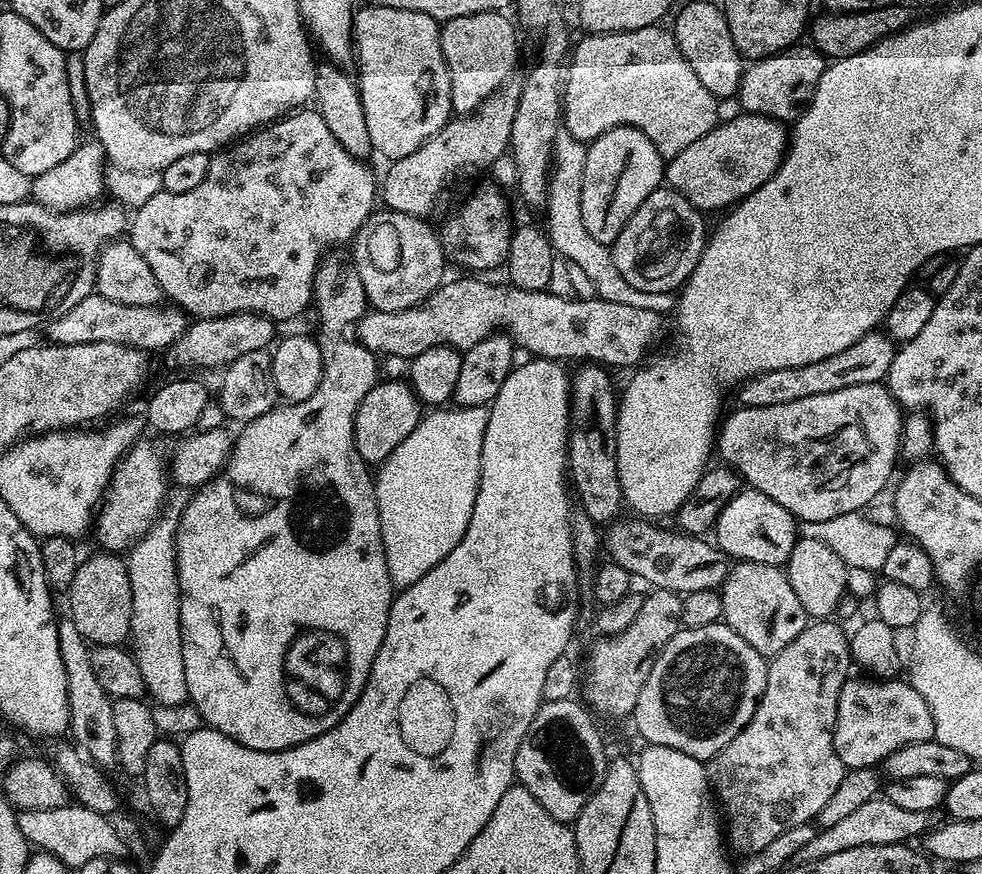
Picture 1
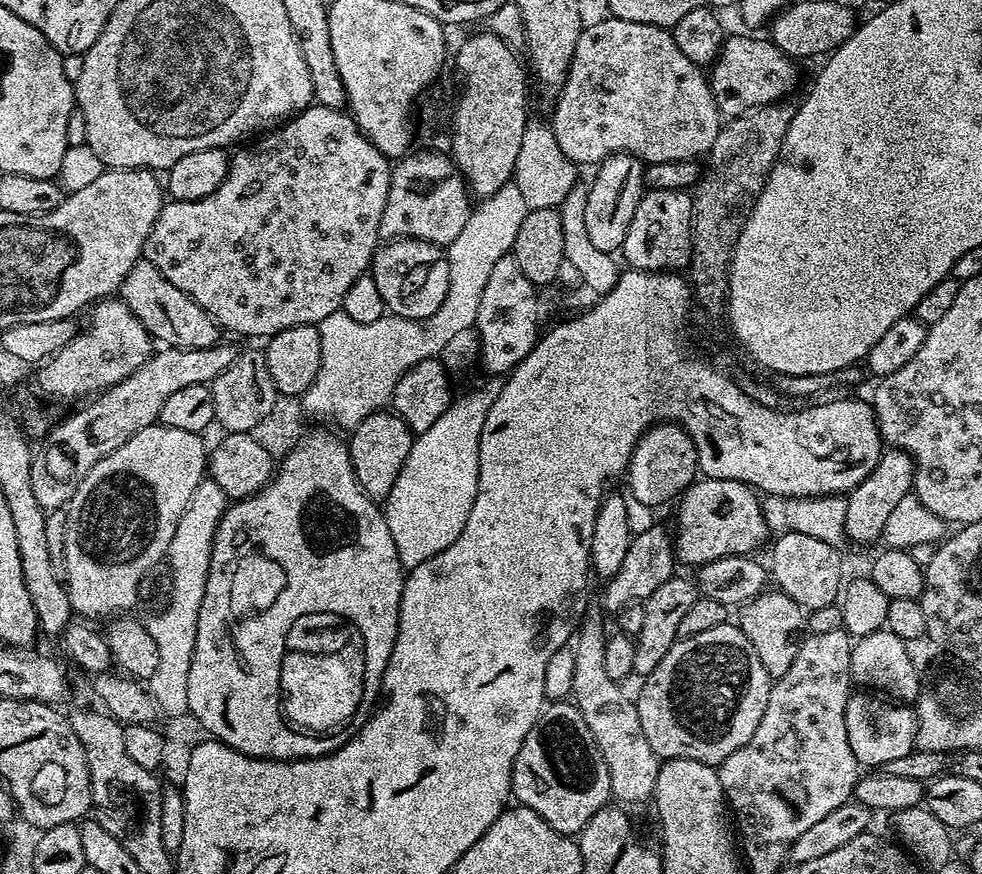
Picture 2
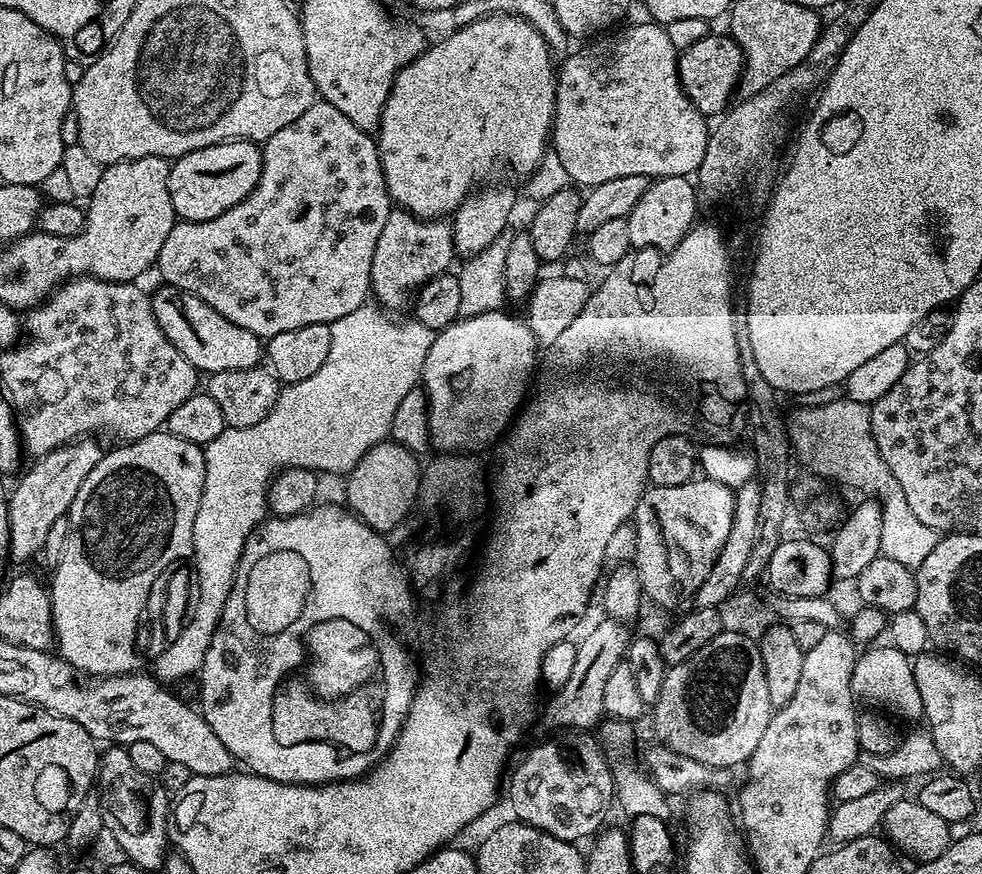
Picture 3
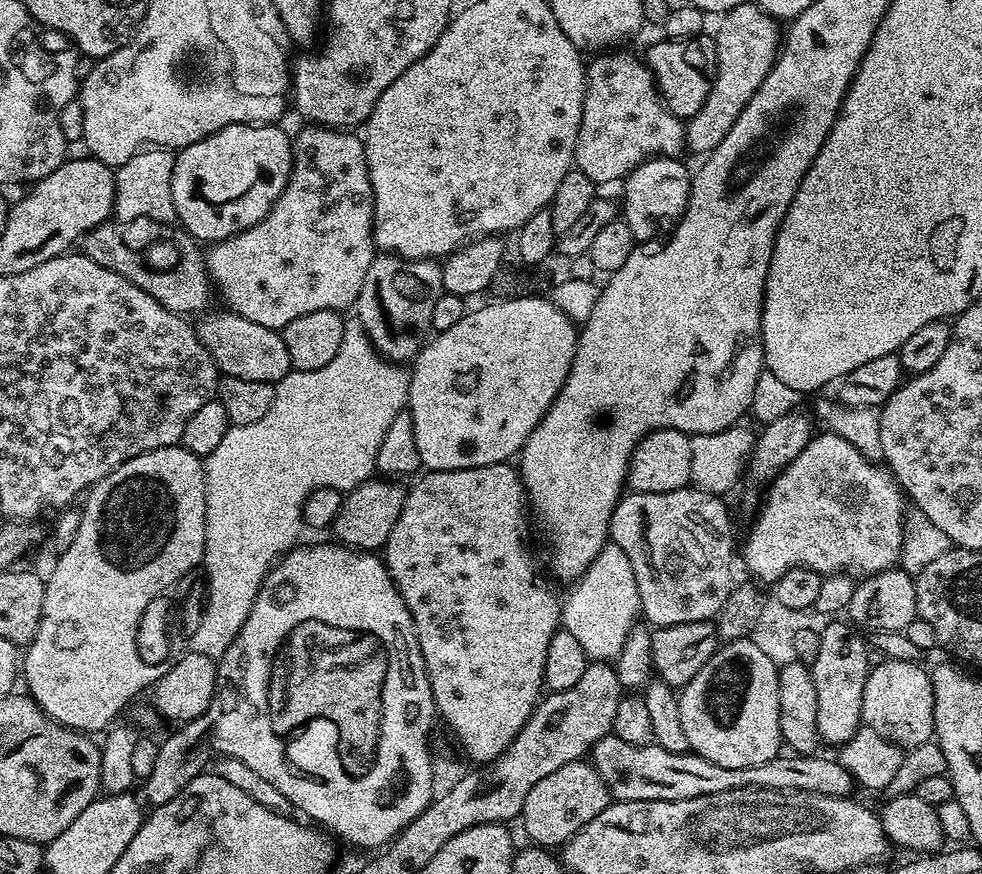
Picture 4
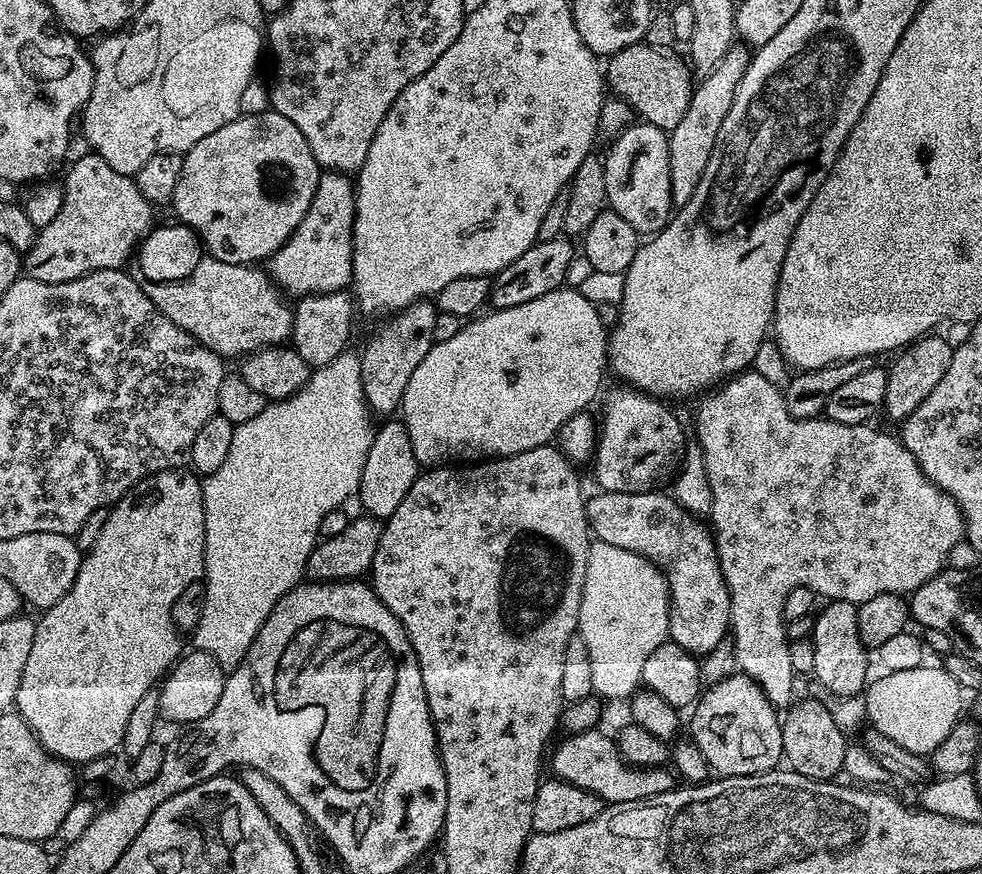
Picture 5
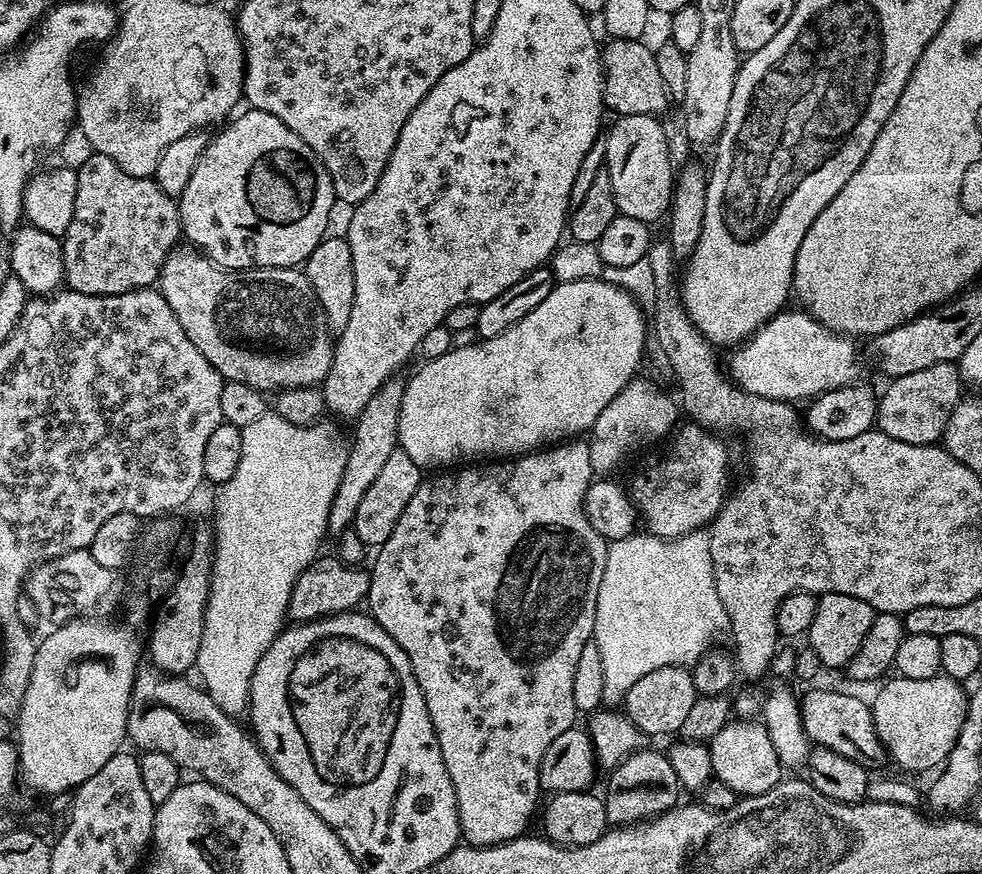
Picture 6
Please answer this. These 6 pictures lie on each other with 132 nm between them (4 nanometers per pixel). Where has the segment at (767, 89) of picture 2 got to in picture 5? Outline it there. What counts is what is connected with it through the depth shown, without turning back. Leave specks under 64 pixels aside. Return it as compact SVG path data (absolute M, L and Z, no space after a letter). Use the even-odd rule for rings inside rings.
M639 42L618 50L606 60L606 84L611 95L625 100L643 123L658 126L667 133L686 115L694 87L693 69L685 61L684 65L678 57L668 55L672 54Z

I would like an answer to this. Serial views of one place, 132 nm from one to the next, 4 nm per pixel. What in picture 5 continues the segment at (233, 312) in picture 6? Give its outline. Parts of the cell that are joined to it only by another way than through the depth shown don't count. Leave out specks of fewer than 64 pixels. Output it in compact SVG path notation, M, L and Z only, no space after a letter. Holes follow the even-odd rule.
M160 228L148 233L146 239L139 245L134 256L134 275L138 286L186 334L190 334L202 346L206 346L212 352L217 352L222 358L236 356L243 358L251 352L257 352L260 348L274 348L283 345L292 335L293 305L289 297L281 289L277 288L267 271L260 266L246 264L231 264L222 262L218 258L201 254L193 258L187 269L180 268L176 260L168 260L164 253L164 244L176 244L180 240L181 229Z

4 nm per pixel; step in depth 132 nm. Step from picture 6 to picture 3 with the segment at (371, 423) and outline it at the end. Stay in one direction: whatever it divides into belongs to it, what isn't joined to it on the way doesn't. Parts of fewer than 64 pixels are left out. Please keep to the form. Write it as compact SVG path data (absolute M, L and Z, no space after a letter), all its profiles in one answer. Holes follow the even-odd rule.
M393 210L382 226L378 246L374 246L371 295L381 309L396 314L399 308L409 307L410 297L428 280L443 276L456 256L452 226L444 218L421 218L403 210Z

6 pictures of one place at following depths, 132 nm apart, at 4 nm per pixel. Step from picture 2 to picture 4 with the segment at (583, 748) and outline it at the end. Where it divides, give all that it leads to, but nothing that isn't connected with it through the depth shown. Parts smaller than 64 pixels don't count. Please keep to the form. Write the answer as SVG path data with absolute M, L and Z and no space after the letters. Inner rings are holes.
M575 760L562 770L554 770L542 782L534 782L534 790L526 794L526 802L522 806L518 820L524 823L524 832L529 836L533 845L556 850L563 846L567 840L574 838L590 818L598 818L602 810L610 803L608 787L591 763L584 760Z

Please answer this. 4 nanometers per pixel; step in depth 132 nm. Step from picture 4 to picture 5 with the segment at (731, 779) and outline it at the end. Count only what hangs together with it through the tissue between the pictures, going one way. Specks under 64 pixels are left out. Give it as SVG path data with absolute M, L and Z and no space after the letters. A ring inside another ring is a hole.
M594 727L585 732L565 735L563 737L565 740L556 749L555 747L551 749L551 775L557 780L565 780L567 784L573 784L590 794L599 796L605 805L645 800L648 796L671 792L677 787L677 777L667 767L635 768L633 764L626 763L620 757L615 739L600 731L599 727Z

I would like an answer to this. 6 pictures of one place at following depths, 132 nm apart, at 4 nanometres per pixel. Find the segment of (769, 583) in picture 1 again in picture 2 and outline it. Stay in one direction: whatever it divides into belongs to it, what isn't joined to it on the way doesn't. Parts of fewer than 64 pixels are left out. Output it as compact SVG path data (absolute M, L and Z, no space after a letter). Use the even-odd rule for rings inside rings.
M765 590L744 604L739 612L738 627L746 634L746 638L750 638L750 646L754 646L754 654L762 658L762 666L766 666L766 674L770 678L786 674L786 670L790 670L790 662L798 658L800 642L806 635L808 626L806 609L784 592Z

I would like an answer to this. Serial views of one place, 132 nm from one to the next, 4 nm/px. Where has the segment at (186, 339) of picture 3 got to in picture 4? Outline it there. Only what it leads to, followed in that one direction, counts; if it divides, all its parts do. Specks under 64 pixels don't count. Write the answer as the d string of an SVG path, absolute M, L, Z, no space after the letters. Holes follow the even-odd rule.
M209 311L203 317L205 320L195 325L197 338L204 343L210 358L214 358L217 369L223 375L246 378L246 382L275 384L287 372L293 371L286 342L277 329L258 326L258 322L250 322L250 318L242 318L234 311L223 311Z

